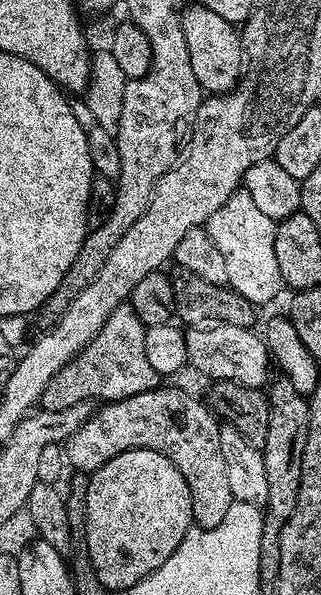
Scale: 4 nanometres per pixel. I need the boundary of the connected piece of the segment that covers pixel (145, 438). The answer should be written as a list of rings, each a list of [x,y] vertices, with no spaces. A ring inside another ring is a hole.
[[[160,384],[155,390],[121,398],[119,402],[99,405],[76,433],[64,442],[65,461],[78,472],[93,472],[106,461],[129,449],[154,449],[163,453],[180,470],[191,489],[193,525],[204,529],[216,528],[224,520],[230,503],[234,501],[228,488],[228,468],[224,468],[224,452],[220,452],[220,422],[213,410],[201,397],[193,398],[186,390]]]

